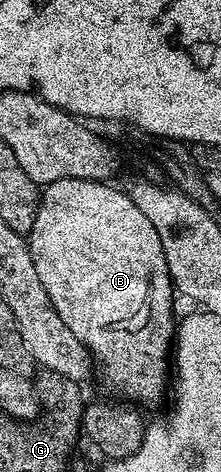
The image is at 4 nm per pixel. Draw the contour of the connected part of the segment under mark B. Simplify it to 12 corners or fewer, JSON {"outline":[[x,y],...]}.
{"outline":[[44,185],[35,274],[106,386],[157,404],[175,289],[151,218]]}

